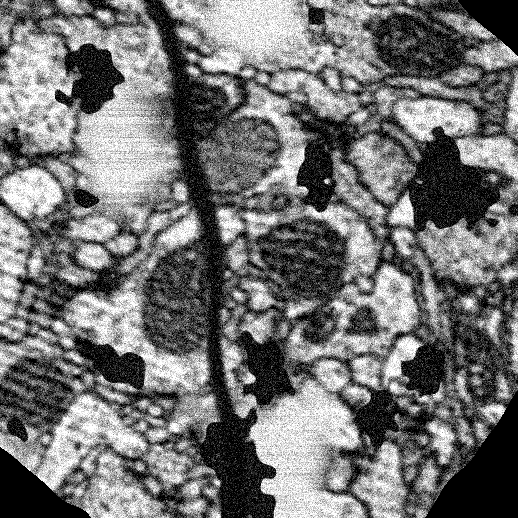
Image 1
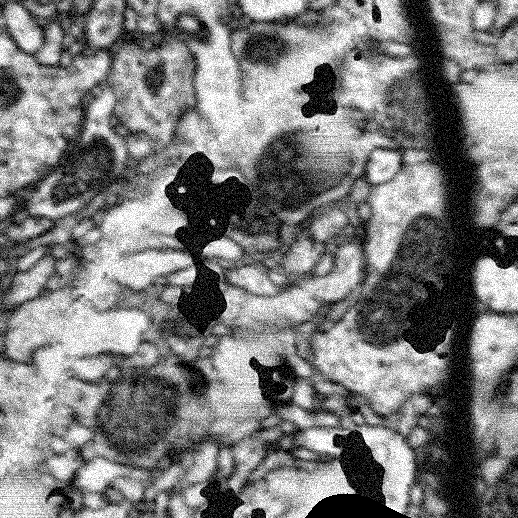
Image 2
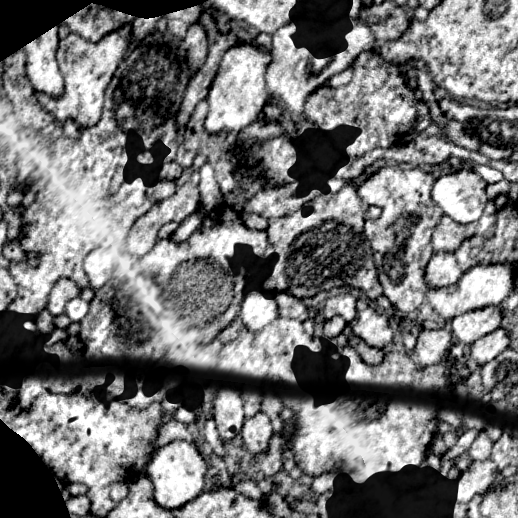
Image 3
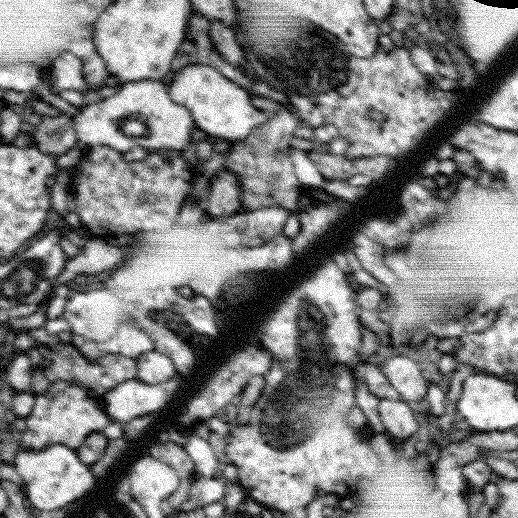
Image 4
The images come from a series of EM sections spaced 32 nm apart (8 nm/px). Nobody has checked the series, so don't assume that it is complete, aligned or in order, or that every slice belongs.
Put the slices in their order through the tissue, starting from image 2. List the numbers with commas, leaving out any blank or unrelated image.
2, 1, 3, 4

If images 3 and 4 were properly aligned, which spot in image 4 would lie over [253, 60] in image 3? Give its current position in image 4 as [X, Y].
[190, 89]

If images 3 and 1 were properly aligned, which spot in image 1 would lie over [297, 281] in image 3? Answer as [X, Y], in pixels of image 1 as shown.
[266, 244]

